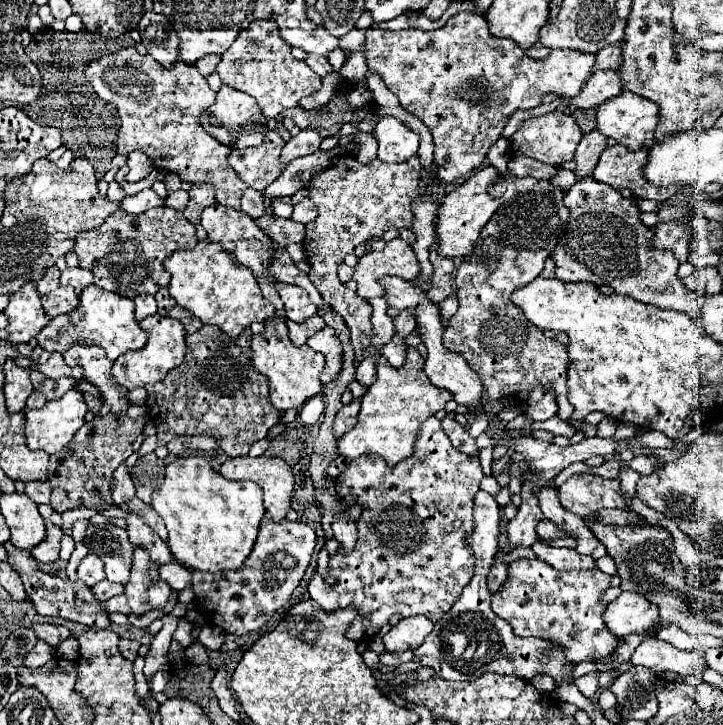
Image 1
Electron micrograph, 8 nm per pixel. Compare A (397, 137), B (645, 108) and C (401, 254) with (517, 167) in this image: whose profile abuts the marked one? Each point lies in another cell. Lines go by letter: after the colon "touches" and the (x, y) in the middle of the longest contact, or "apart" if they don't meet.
A: apart
B: apart
C: apart

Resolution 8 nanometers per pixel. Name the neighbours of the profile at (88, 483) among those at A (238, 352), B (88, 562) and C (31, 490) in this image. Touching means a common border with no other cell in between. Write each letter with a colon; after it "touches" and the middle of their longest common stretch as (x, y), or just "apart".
A: touches (147, 412)
B: apart
C: touches (50, 492)

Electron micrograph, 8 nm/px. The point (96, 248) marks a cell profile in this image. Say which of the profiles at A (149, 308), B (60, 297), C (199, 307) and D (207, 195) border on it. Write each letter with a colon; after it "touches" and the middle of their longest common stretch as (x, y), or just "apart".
A: touches (142, 294)
B: apart
C: touches (171, 255)
D: touches (188, 219)

